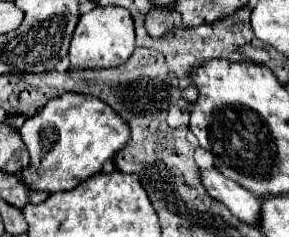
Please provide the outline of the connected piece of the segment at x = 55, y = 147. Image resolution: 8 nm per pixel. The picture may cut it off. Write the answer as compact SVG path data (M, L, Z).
M64 93L62 97L54 97L50 99L44 109L40 109L36 115L28 117L24 121L24 125L18 129L22 141L26 143L28 151L30 151L30 167L26 167L22 171L22 181L28 187L40 189L40 191L70 191L74 187L78 187L82 181L86 181L88 177L96 175L102 171L102 163L110 157L116 155L116 151L120 151L120 147L124 147L124 143L128 143L128 123L124 123L124 119L120 119L120 115L116 115L116 111L112 111L112 107L108 107L106 103L100 103L100 99L96 99L94 95L76 95L76 93Z

